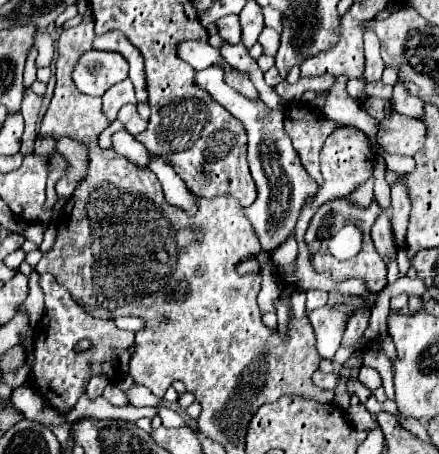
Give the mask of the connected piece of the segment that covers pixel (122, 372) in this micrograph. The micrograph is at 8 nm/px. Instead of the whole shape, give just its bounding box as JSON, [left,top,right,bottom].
[30,274,136,414]

